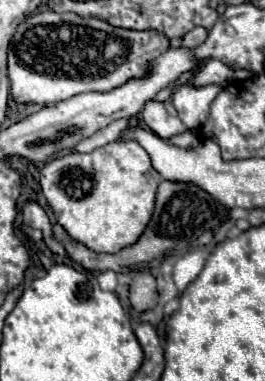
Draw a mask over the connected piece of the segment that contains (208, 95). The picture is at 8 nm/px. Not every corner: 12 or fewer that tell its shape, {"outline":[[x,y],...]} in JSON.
{"outline":[[183,84],[171,102],[187,128],[207,120],[221,86]]}

